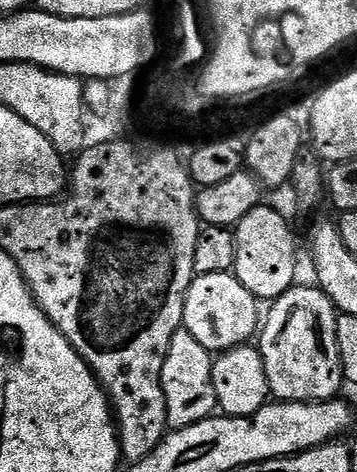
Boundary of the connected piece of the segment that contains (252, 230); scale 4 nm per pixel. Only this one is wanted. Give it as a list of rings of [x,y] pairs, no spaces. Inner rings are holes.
[[[259,206],[253,208],[233,229],[234,241],[236,242],[236,262],[234,263],[233,275],[239,282],[250,291],[253,296],[262,302],[273,302],[283,296],[287,290],[295,287],[294,275],[298,272],[298,244],[294,241],[294,232],[290,224],[274,208]]]

